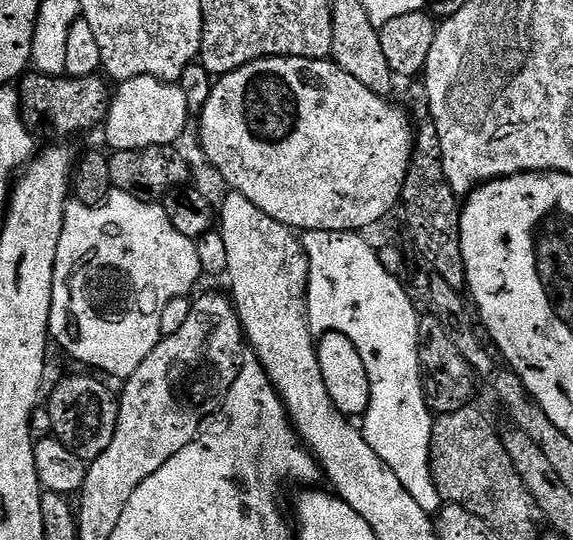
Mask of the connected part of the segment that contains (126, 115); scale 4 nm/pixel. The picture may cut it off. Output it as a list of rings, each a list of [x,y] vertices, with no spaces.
[[[136,77],[120,82],[112,94],[103,131],[110,150],[142,149],[160,145],[176,146],[189,121],[189,97],[180,84],[154,77]]]

